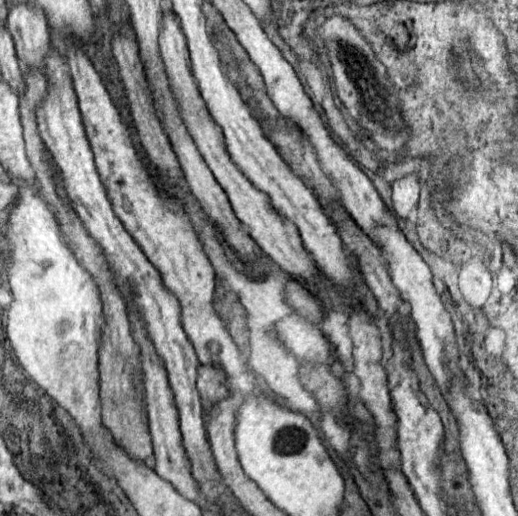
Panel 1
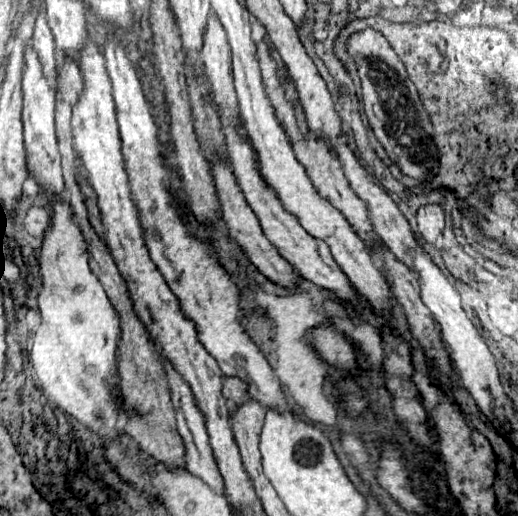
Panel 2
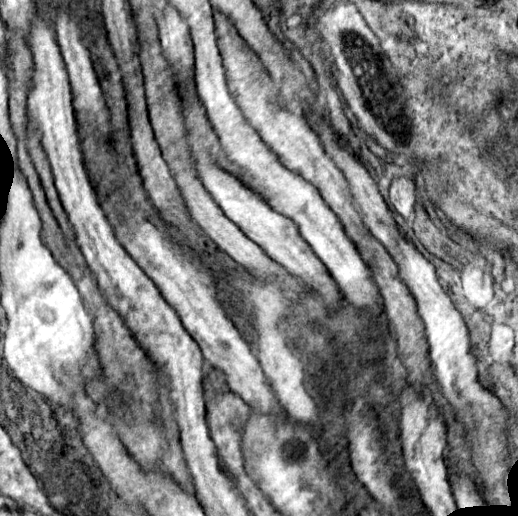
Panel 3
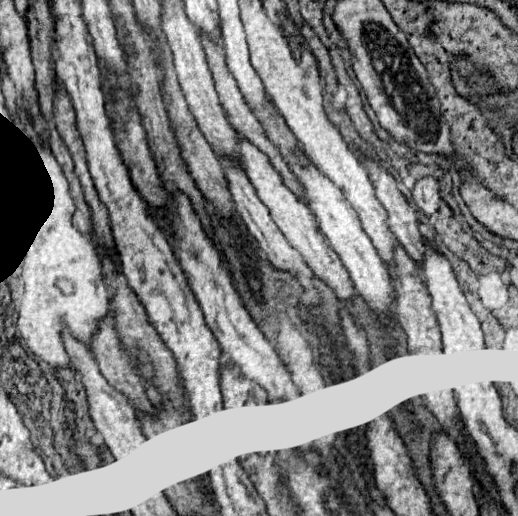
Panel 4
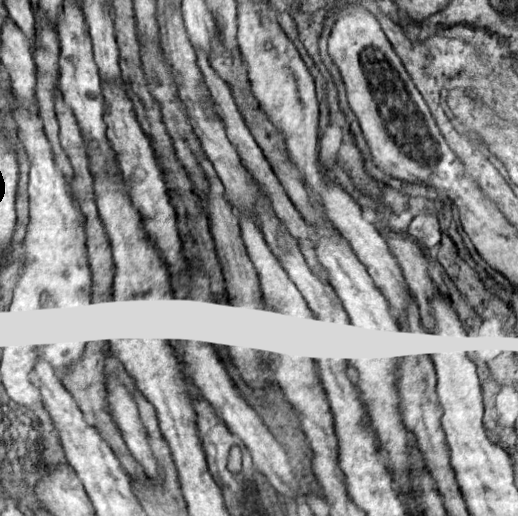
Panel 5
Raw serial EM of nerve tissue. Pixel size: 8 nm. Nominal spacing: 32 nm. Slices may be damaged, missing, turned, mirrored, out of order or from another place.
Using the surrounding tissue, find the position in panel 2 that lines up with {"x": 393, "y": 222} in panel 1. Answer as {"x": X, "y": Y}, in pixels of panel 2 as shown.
{"x": 419, "y": 244}

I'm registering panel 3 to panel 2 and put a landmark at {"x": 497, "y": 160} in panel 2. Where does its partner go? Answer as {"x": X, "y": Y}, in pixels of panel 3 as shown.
{"x": 465, "y": 131}

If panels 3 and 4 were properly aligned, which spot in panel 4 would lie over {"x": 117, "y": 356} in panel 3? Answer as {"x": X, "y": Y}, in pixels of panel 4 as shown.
{"x": 135, "y": 340}

